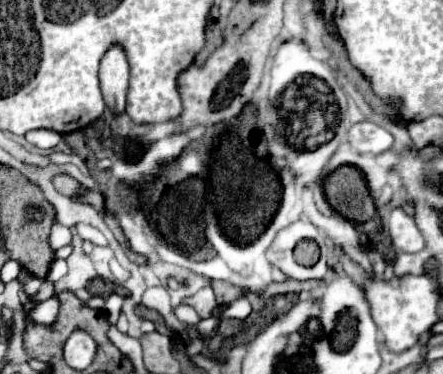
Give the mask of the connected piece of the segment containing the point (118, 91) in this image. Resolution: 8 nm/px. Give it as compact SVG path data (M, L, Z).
M113 46L101 60L99 70L101 92L107 108L115 114L125 114L125 96L129 80L129 64L123 48Z

